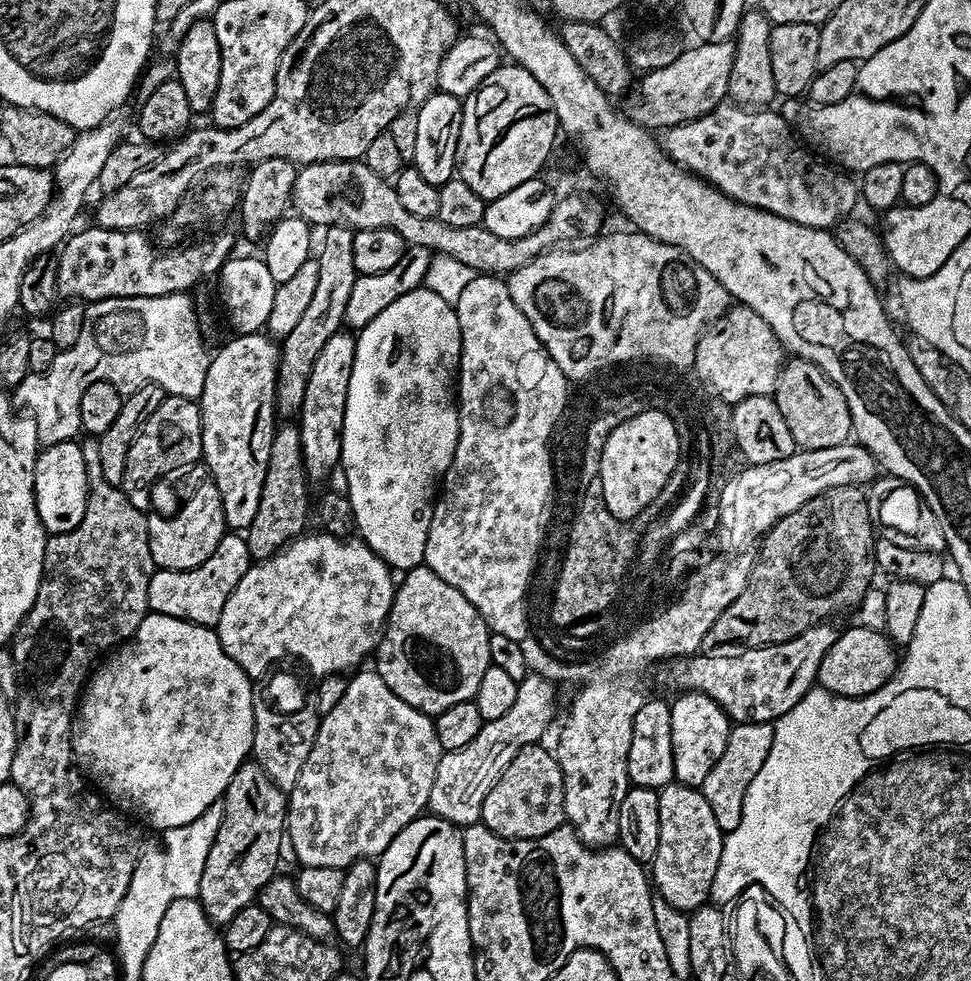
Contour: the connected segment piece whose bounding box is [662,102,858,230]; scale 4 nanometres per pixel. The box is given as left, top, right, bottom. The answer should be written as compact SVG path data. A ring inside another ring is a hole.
M722 102L696 120L667 129L662 136L662 147L675 164L695 176L701 176L706 184L714 185L719 192L734 198L739 204L761 208L770 214L778 214L778 218L798 222L802 226L835 229L841 221L855 213L852 211L856 208L856 200L858 204L857 181L852 181L847 171L813 155L779 111L764 106Z

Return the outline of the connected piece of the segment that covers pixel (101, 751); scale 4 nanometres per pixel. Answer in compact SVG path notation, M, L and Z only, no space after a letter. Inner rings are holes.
M149 612L135 634L89 675L72 721L72 755L81 773L121 813L137 816L156 830L185 826L223 797L238 766L249 759L254 734L252 684L242 666L222 650L215 627Z

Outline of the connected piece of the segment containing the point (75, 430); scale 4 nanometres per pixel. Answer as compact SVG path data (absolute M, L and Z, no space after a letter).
M175 292L169 296L151 296L150 298L106 298L89 303L84 309L82 334L74 346L59 349L54 358L54 366L45 372L29 372L20 383L18 395L28 403L27 411L36 421L36 439L47 446L76 440L81 435L80 403L82 390L90 382L99 380L115 381L120 364L136 364L135 387L147 384L162 386L169 396L181 396L199 401L202 386L206 386L206 370L210 359L210 348L204 345L205 333L201 329L201 317L192 305L191 295Z

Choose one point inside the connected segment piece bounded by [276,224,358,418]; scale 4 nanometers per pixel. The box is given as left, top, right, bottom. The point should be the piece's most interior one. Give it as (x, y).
(299, 350)

